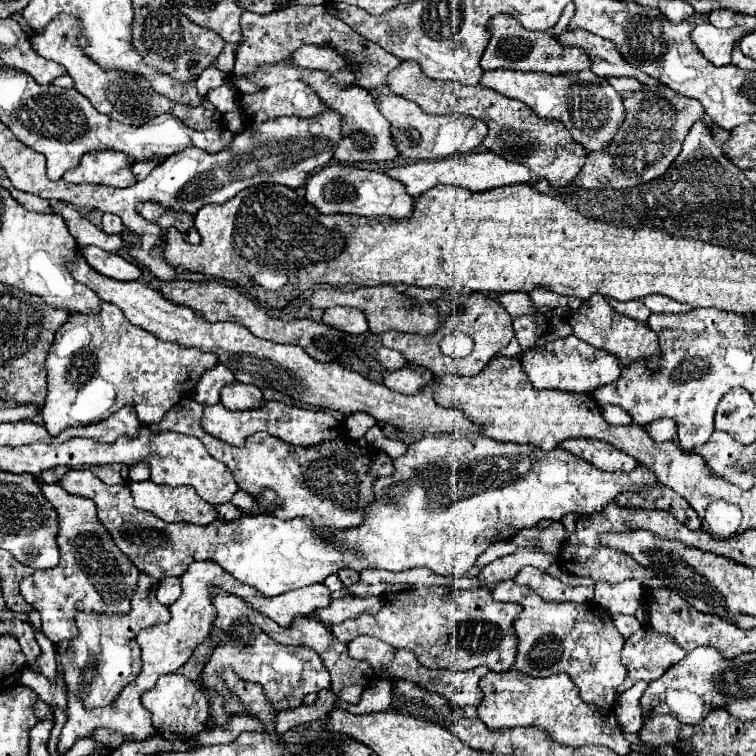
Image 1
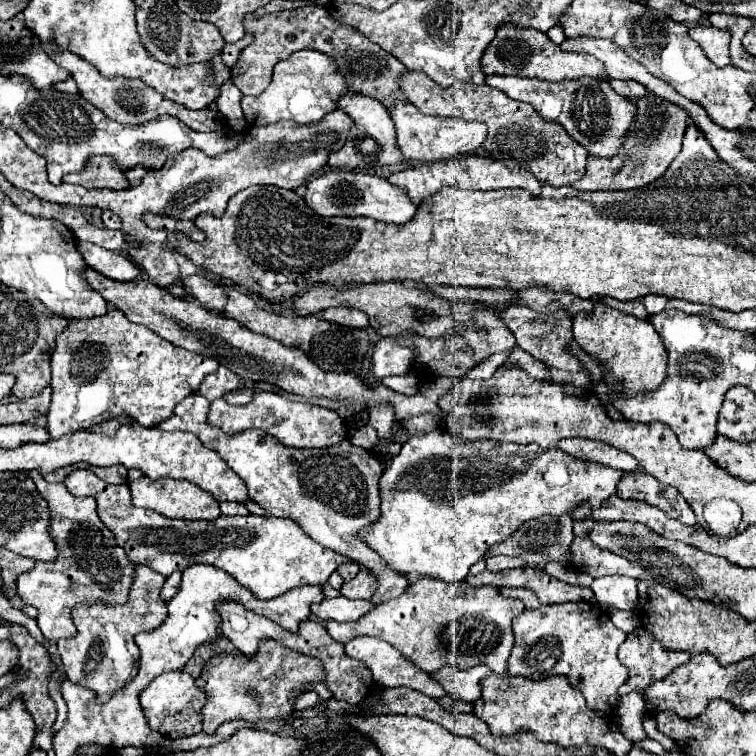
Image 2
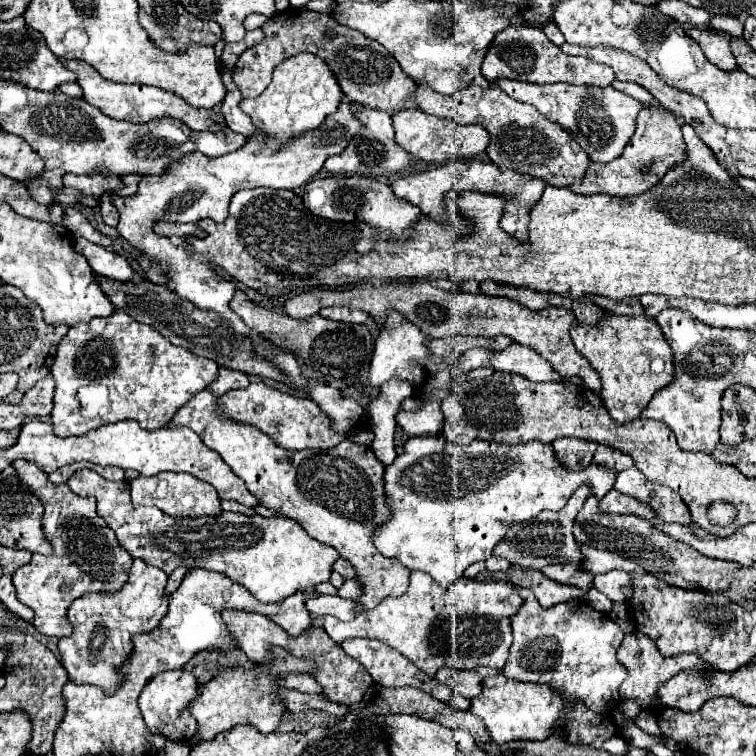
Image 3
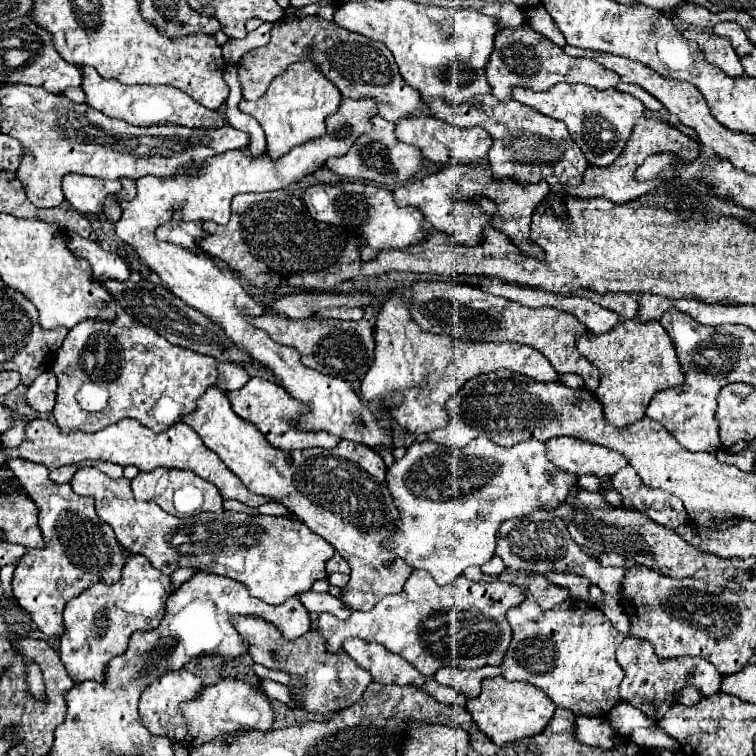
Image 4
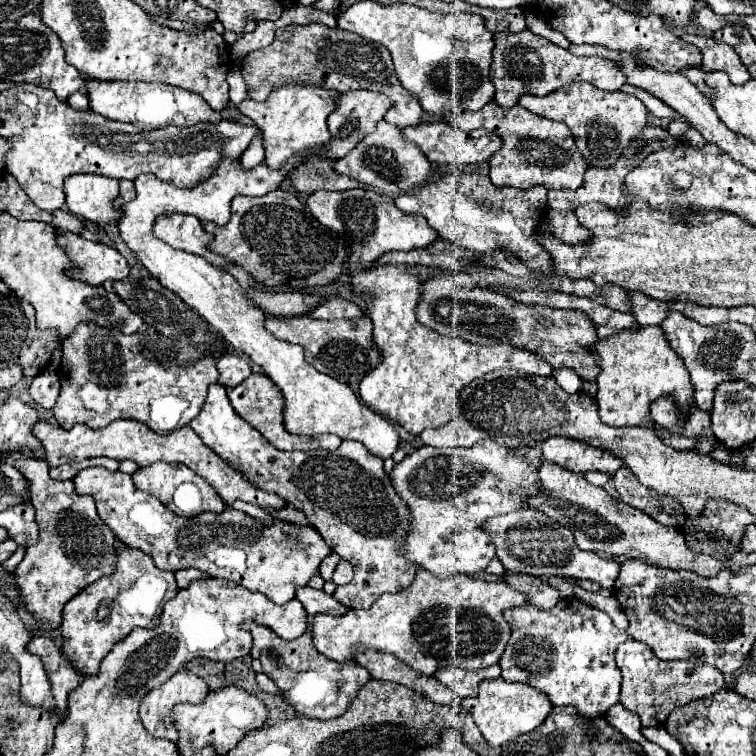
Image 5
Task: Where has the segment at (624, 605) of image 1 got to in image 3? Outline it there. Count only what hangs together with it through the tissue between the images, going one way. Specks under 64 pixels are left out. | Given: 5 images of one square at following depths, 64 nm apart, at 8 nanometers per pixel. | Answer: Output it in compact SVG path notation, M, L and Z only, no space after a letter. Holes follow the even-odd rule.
M608 572L594 578L594 588L612 602L628 602L632 598L632 576L626 572Z

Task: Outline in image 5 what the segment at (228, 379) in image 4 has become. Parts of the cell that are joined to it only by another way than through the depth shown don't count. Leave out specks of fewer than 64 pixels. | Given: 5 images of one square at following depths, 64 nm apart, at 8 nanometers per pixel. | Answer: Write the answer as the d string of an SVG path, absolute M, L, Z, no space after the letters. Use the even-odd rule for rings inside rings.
M224 354L218 358L218 372L220 372L218 382L226 388L236 388L252 374L248 362L242 356L234 356L234 354Z

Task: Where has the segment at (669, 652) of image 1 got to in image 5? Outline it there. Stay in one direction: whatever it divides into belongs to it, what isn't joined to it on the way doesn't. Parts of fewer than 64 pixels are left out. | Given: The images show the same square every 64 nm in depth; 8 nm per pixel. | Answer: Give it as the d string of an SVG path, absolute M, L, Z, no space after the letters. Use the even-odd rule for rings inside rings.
M628 638L616 650L616 664L622 670L622 690L620 704L636 712L642 720L642 726L662 726L676 706L684 706L696 698L712 696L724 688L724 676L718 668L710 664L694 664L688 660L664 662L660 660L644 642Z

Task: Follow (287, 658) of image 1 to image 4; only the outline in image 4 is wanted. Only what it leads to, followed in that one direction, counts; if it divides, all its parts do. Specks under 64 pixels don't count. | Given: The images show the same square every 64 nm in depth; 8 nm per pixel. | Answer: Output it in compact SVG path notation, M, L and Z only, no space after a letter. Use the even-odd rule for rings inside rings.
M234 678L220 680L212 686L204 686L200 696L196 700L182 702L180 710L190 720L188 736L184 740L186 748L202 746L204 742L210 742L218 736L232 736L240 730L264 730L264 732L268 732L274 724L274 710L272 710L268 696L264 694L264 690L250 684L250 682L234 680Z

